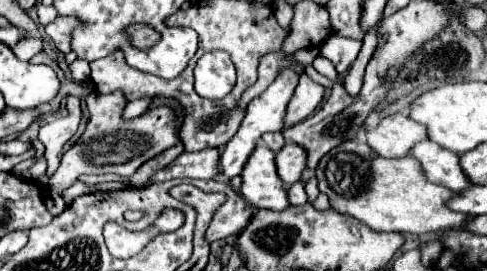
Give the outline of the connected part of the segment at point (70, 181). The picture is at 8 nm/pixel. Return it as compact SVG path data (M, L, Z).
M121 92L107 94L107 96L91 94L87 98L87 108L89 108L89 122L85 134L75 142L75 146L69 152L63 154L57 174L49 180L49 188L57 194L63 194L79 180L79 176L85 174L113 172L119 176L131 176L143 162L151 160L159 152L179 142L173 122L175 116L169 108L155 108L133 120L123 120L121 114L125 108L125 98Z

